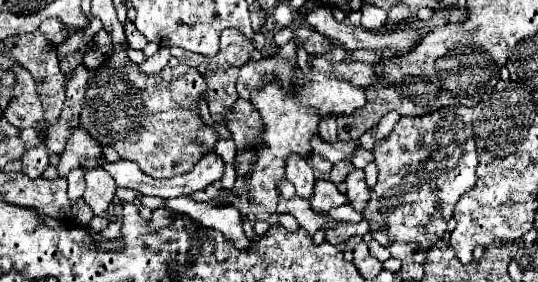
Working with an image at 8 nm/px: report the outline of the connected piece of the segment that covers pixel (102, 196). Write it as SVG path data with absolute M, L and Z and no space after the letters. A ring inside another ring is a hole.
M93 168L93 170L87 170L85 182L87 182L87 188L85 188L83 200L93 208L95 216L107 216L107 206L111 204L117 190L115 180L111 178L111 174L107 174L107 170Z

